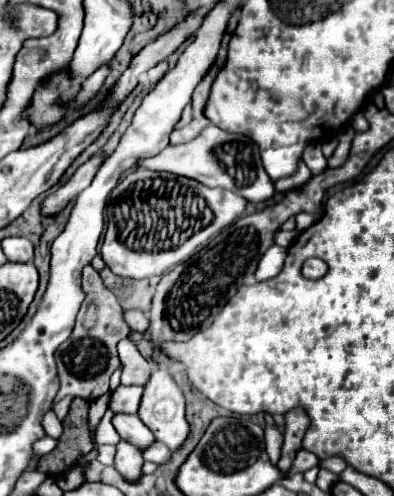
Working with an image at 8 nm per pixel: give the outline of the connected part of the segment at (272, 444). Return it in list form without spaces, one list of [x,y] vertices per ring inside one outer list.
[[[267,413],[264,417],[267,421],[267,429],[264,429],[265,451],[271,459],[271,463],[277,463],[281,457],[281,448],[283,445],[283,434],[274,423],[273,417]]]

